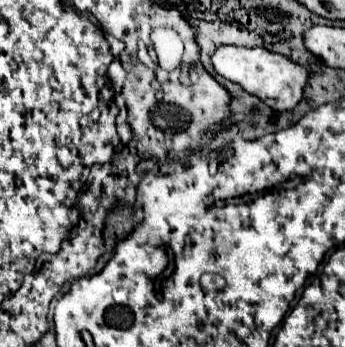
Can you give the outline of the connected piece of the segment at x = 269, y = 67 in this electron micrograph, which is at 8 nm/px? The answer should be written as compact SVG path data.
M232 45L218 47L216 53L212 55L212 63L222 77L242 85L248 93L262 99L274 111L292 111L300 103L304 87L308 85L310 79L310 71L306 67L300 67L298 63L290 61L280 53L272 53L260 47L254 49L232 47Z

